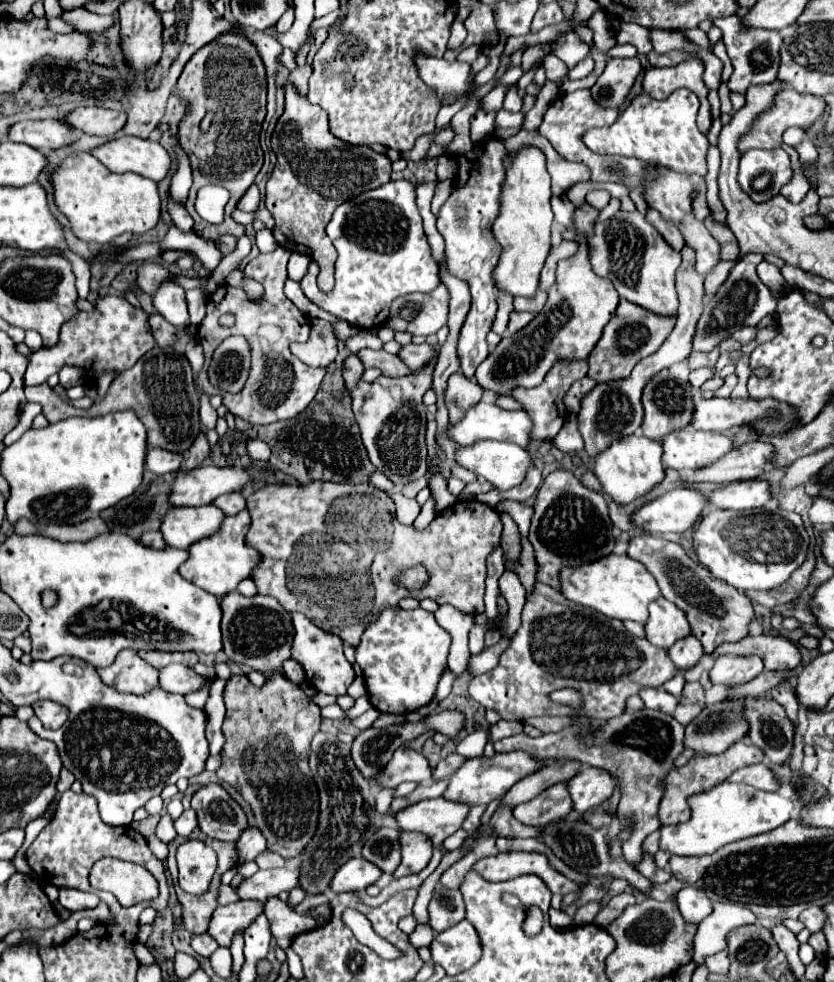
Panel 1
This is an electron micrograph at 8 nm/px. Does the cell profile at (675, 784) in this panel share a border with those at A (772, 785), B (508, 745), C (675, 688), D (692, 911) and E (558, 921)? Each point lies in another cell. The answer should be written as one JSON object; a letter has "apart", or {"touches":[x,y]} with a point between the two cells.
{"A":{"touches":[744,767]},"B":{"touches":[662,796]},"C":"apart","D":"apart","E":"apart"}

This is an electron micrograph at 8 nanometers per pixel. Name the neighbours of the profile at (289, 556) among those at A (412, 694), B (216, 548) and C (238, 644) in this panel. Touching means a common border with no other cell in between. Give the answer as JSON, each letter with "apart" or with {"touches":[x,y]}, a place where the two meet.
{"A":{"touches":[373,622]},"B":{"touches":[251,546]},"C":{"touches":[276,600]}}

